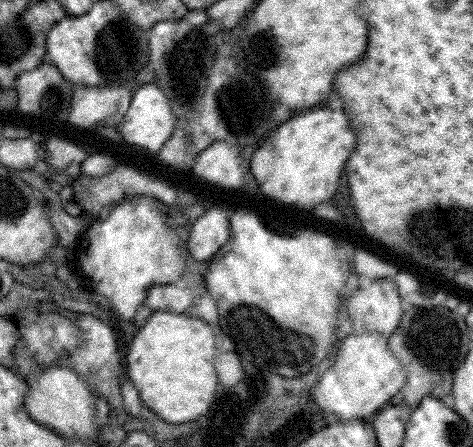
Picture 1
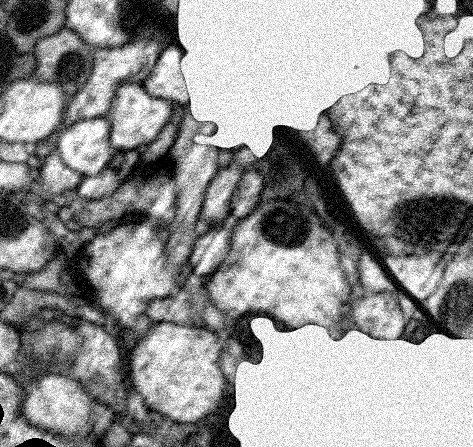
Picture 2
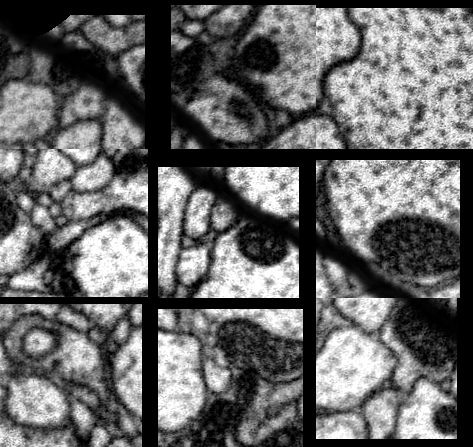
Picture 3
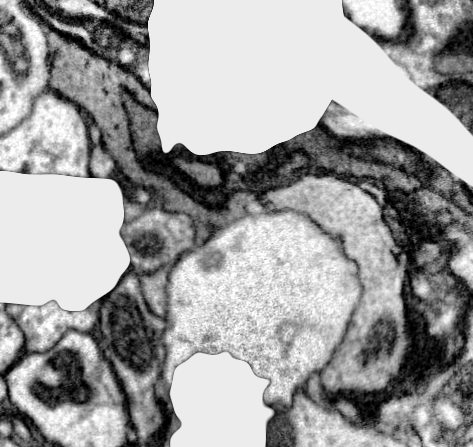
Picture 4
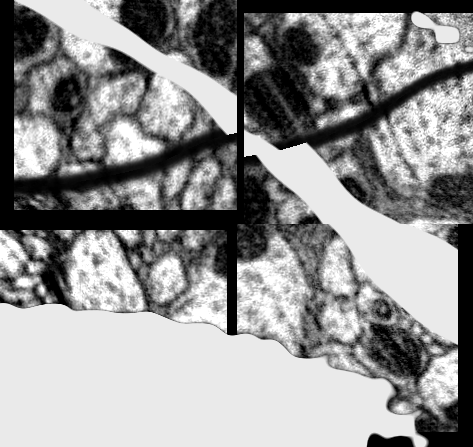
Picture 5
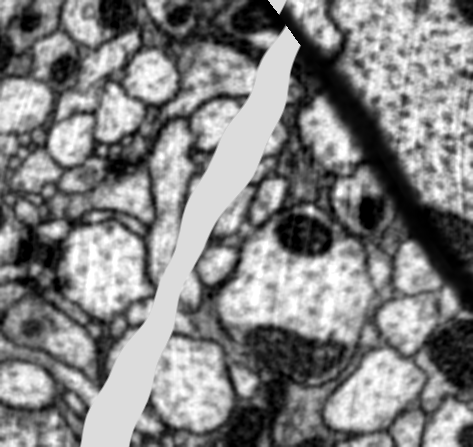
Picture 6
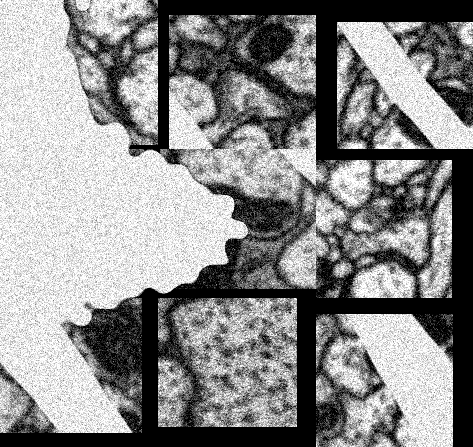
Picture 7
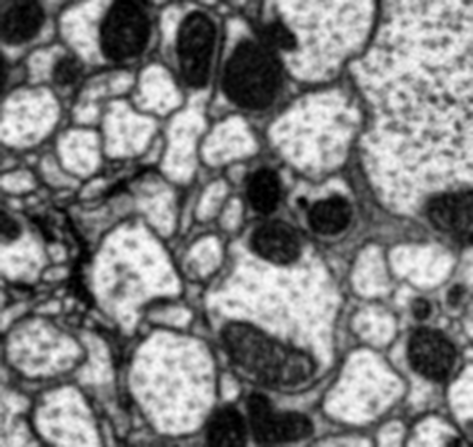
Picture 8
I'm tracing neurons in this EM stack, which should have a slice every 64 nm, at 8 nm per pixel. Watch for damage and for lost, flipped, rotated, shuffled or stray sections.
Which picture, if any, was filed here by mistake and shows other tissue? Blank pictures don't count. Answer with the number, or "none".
4

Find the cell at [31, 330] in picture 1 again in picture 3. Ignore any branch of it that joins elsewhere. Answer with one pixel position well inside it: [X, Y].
[38, 343]

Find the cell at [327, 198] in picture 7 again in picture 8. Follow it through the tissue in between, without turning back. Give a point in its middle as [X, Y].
[50, 170]

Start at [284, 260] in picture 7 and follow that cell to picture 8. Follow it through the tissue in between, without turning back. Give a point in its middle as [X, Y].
[368, 388]

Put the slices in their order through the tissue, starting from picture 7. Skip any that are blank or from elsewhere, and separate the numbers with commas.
7, 6, 3, 2, 1, 5, 8

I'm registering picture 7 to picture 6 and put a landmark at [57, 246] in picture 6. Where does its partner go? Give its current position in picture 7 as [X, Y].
[348, 284]

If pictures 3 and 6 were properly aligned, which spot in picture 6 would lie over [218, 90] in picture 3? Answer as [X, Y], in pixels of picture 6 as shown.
[215, 45]

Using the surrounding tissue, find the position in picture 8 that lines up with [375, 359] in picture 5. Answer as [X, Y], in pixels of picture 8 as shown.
[407, 367]

